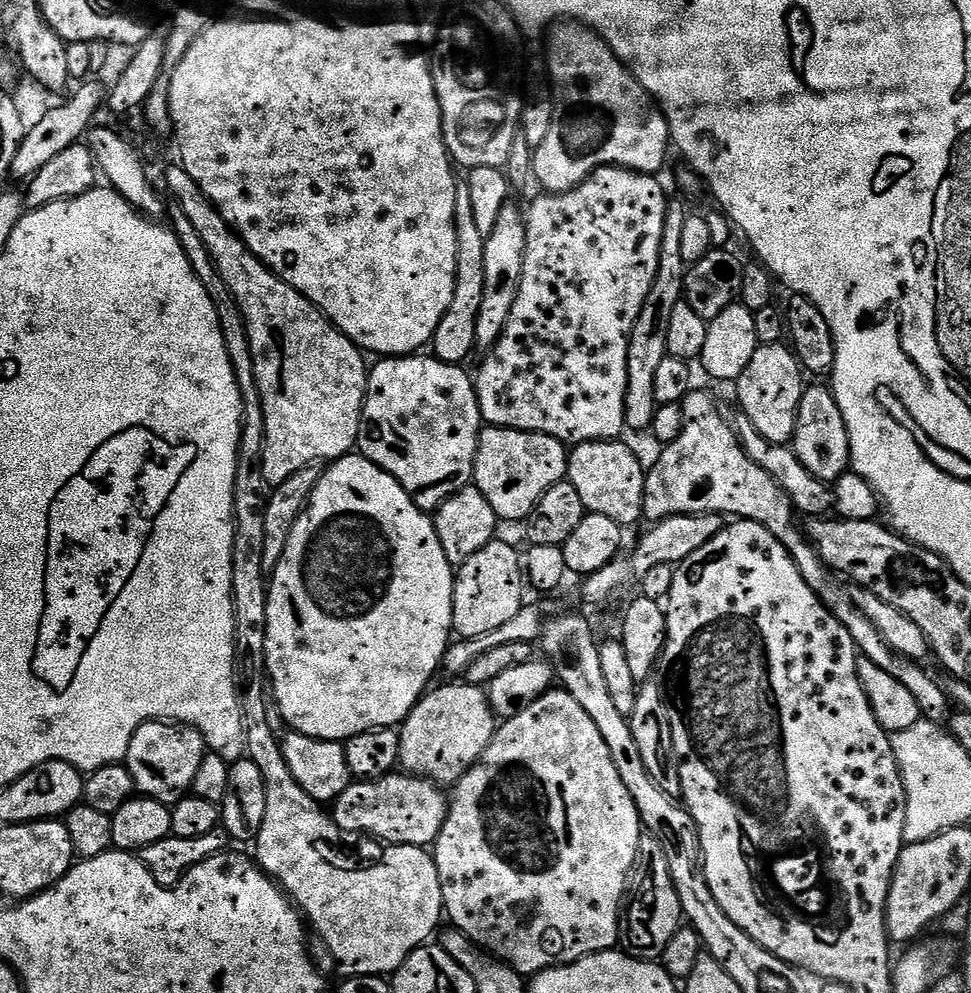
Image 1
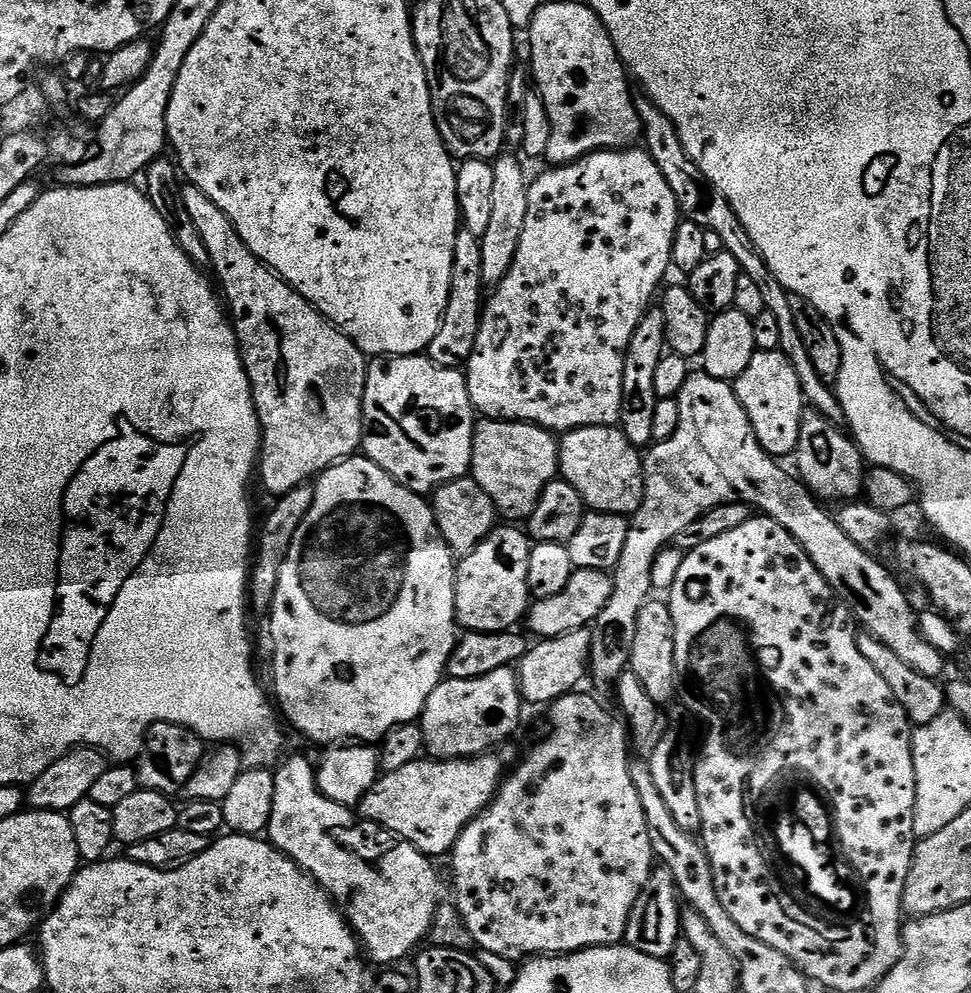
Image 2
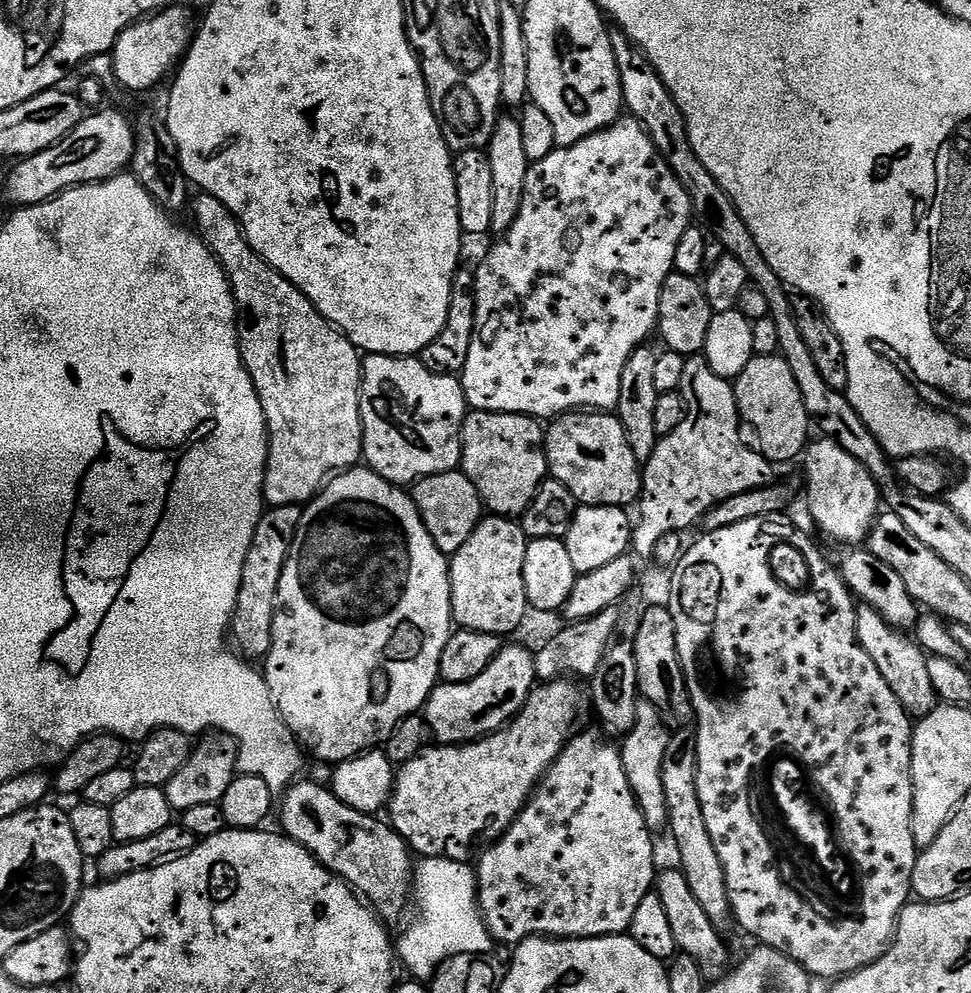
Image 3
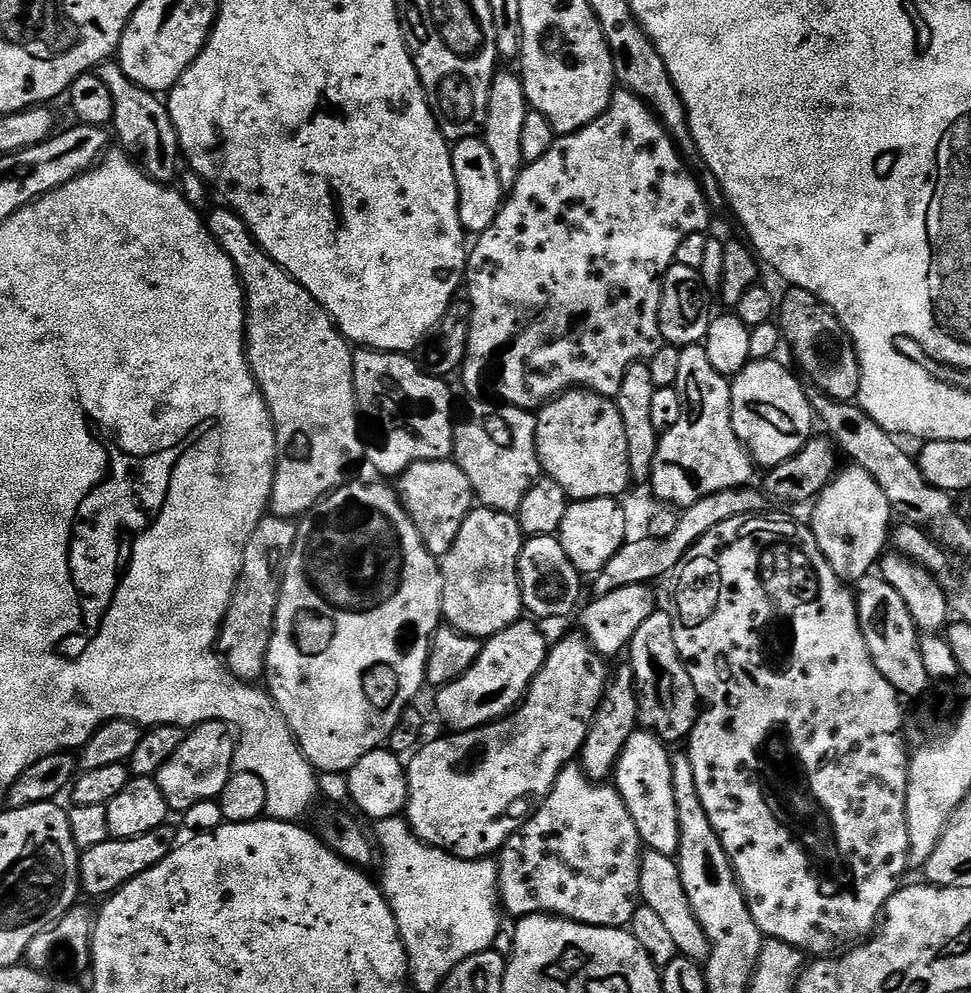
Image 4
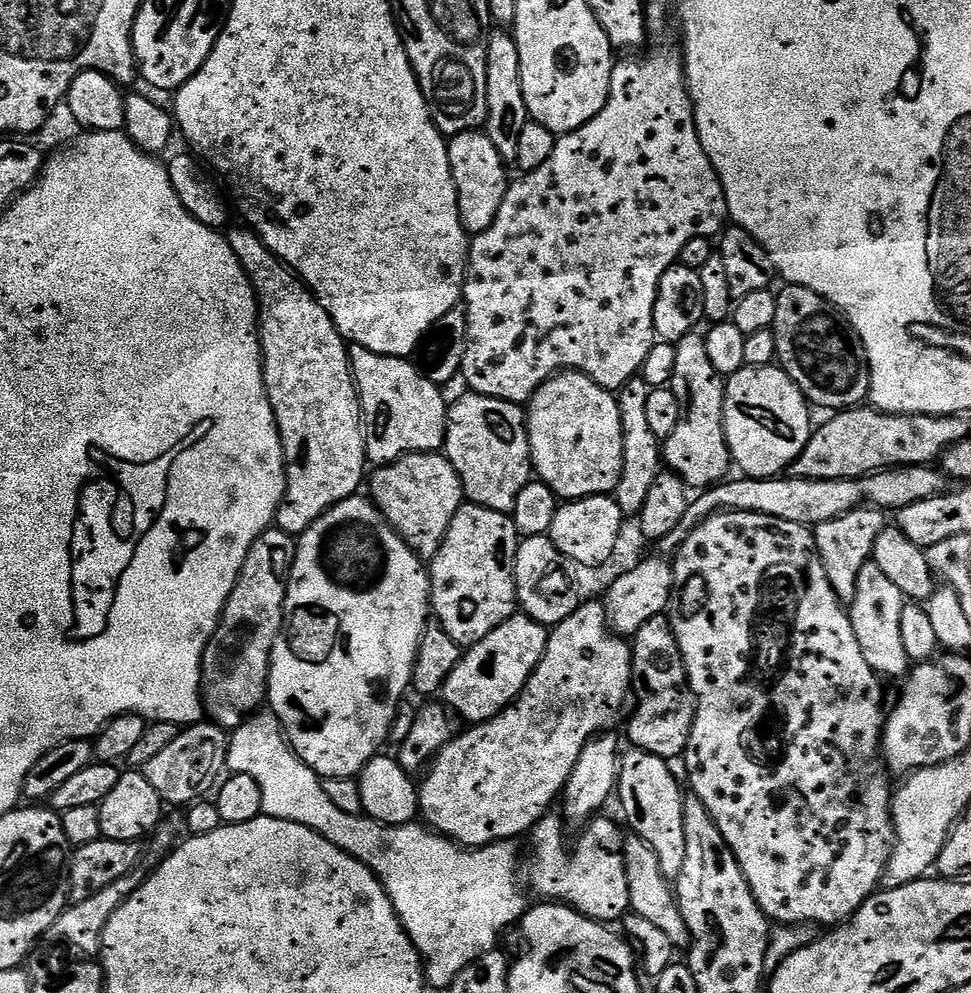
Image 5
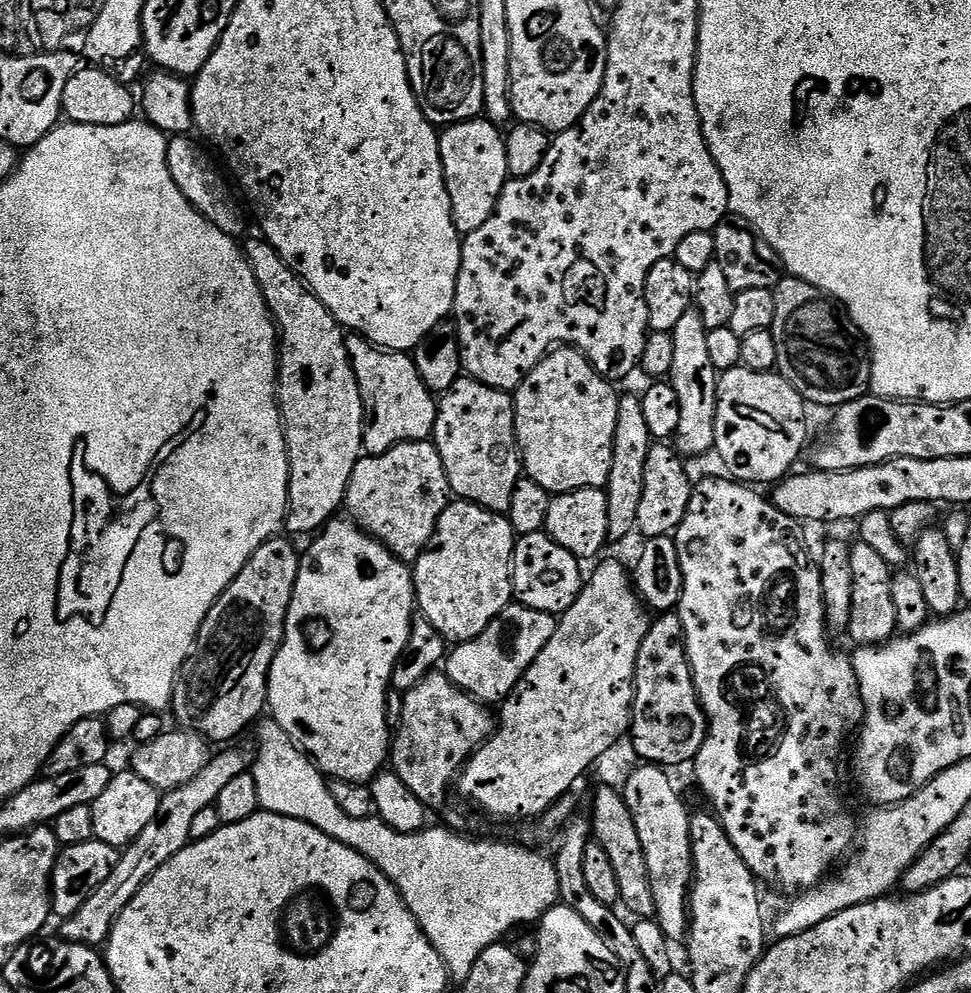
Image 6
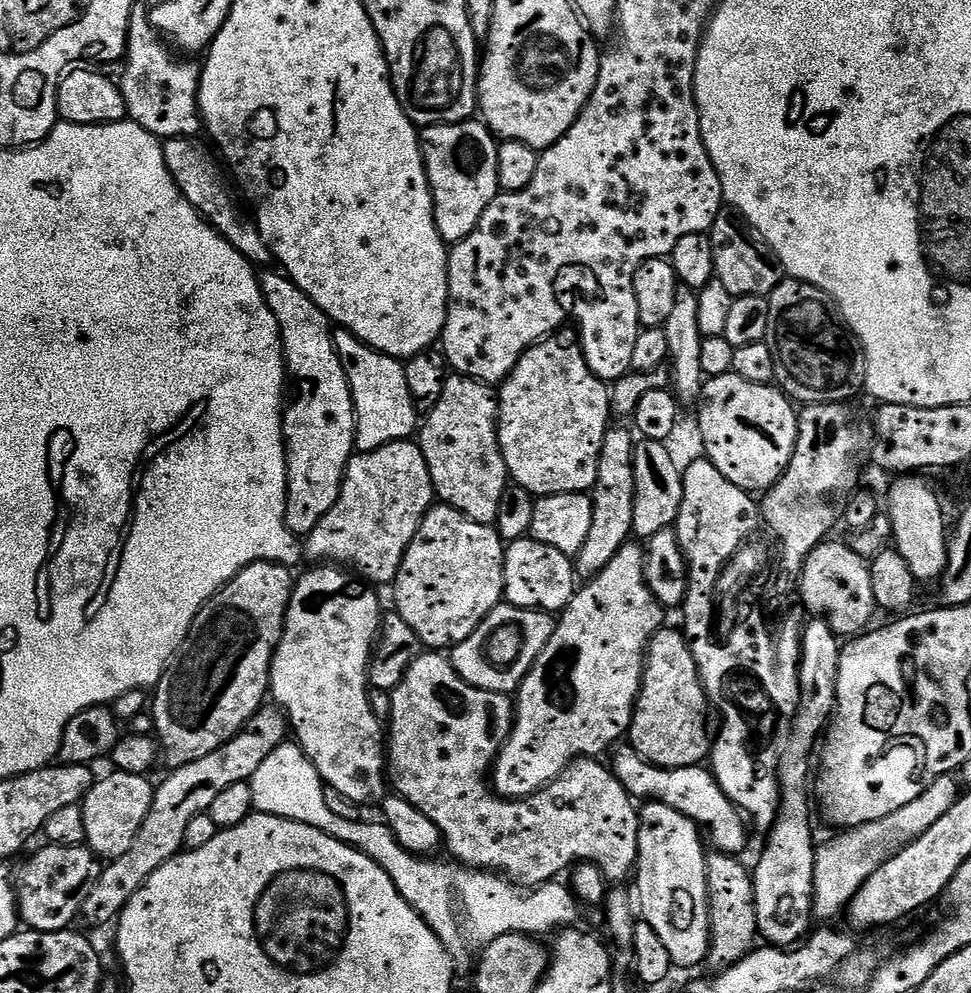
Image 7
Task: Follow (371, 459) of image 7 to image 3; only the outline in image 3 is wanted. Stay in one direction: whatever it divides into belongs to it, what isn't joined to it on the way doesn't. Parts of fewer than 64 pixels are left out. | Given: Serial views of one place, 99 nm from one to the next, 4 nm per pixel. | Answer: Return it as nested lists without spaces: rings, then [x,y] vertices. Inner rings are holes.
[[[462,470],[434,474],[427,476],[425,480],[418,480],[410,495],[416,501],[416,509],[420,511],[426,530],[430,530],[430,538],[434,538],[438,550],[442,550],[442,554],[449,558],[462,550],[462,546],[466,546],[466,538],[474,534],[486,512],[484,501],[481,500],[474,482],[470,482],[470,478]]]

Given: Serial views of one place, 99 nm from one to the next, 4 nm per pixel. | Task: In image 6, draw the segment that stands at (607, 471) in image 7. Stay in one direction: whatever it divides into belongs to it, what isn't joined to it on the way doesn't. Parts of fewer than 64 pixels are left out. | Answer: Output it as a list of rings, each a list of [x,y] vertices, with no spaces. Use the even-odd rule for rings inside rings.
[[[620,396],[618,402],[618,422],[614,434],[614,446],[612,447],[612,465],[610,466],[610,478],[608,479],[608,539],[624,540],[631,532],[637,531],[636,519],[638,518],[638,506],[642,503],[642,486],[646,478],[646,456],[650,454],[653,446],[650,429],[646,427],[646,417],[642,411],[640,396]]]

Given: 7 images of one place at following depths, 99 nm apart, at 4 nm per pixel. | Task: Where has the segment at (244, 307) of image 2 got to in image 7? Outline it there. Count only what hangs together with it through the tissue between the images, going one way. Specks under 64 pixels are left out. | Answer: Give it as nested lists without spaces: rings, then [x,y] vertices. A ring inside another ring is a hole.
[[[283,271],[268,272],[259,277],[260,288],[264,291],[264,298],[267,300],[272,313],[276,316],[276,321],[280,323],[280,337],[284,339],[284,363],[286,365],[287,375],[290,377],[290,384],[296,387],[296,397],[291,397],[290,403],[287,405],[284,414],[284,439],[288,449],[288,509],[286,510],[286,518],[291,532],[297,536],[304,538],[308,533],[314,530],[314,526],[318,526],[318,522],[322,522],[322,518],[326,518],[328,511],[334,506],[334,502],[338,502],[338,494],[344,485],[344,471],[348,469],[348,462],[354,455],[356,448],[356,403],[352,397],[352,387],[348,381],[348,371],[344,368],[344,358],[336,349],[336,337],[334,335],[334,324],[330,317],[319,306],[310,299],[307,294],[299,286],[295,284]]]

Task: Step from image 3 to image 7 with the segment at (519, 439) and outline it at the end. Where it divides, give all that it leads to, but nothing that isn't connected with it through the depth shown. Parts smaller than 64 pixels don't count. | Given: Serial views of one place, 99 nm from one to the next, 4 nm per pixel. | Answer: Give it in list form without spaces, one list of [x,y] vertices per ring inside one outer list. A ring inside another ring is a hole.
[[[449,375],[442,398],[427,413],[418,432],[437,497],[480,524],[495,525],[504,491],[510,487],[508,466],[500,449],[500,401],[481,380]]]

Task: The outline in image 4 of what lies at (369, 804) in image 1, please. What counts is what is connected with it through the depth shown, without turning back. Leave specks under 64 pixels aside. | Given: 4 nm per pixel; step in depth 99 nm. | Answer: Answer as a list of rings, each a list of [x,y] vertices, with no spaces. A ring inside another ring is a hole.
[[[583,635],[568,636],[565,640],[560,640],[551,645],[548,649],[548,656],[541,666],[540,672],[532,680],[532,684],[528,688],[528,692],[524,695],[524,699],[520,701],[518,707],[509,712],[508,715],[496,720],[492,724],[487,724],[481,728],[475,728],[469,732],[453,731],[452,736],[440,736],[437,740],[429,739],[427,742],[421,743],[419,747],[411,753],[410,759],[406,764],[408,774],[408,806],[406,809],[406,819],[412,832],[424,844],[429,844],[435,848],[442,848],[452,855],[462,858],[463,860],[483,860],[492,858],[499,853],[507,840],[513,836],[525,820],[536,811],[537,807],[543,804],[544,800],[550,794],[550,790],[554,786],[554,782],[558,778],[558,774],[568,764],[573,763],[579,757],[580,748],[586,742],[586,734],[588,727],[592,725],[592,719],[596,716],[596,712],[600,708],[600,703],[604,701],[604,689],[608,687],[610,679],[610,668],[607,668],[605,657],[598,655],[593,650],[591,644],[584,639]]]

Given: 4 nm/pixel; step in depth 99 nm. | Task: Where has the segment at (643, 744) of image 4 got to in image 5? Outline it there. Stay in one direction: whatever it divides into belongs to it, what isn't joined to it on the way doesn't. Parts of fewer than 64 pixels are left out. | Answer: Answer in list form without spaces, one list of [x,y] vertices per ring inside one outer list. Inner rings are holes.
[[[628,750],[623,753],[620,762],[620,778],[618,781],[618,800],[620,808],[628,819],[631,835],[642,838],[658,854],[658,866],[662,866],[662,874],[669,878],[679,876],[682,862],[686,862],[686,830],[682,826],[682,810],[684,809],[685,793],[680,792],[680,784],[672,773],[673,765],[660,756],[639,750]]]

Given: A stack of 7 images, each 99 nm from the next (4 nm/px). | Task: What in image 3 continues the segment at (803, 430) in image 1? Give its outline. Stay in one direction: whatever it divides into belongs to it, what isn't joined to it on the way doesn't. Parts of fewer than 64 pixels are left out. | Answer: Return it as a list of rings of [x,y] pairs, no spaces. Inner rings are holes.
[[[813,439],[802,453],[804,480],[808,483],[808,512],[830,539],[848,544],[844,546],[863,545],[882,508],[880,486],[866,466],[858,462],[858,458],[846,454],[837,440],[819,439]]]

